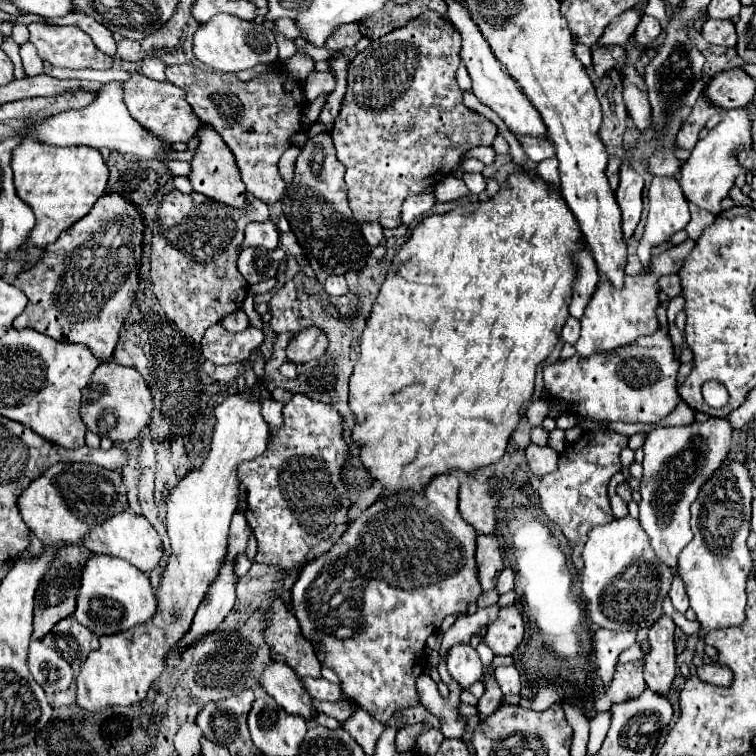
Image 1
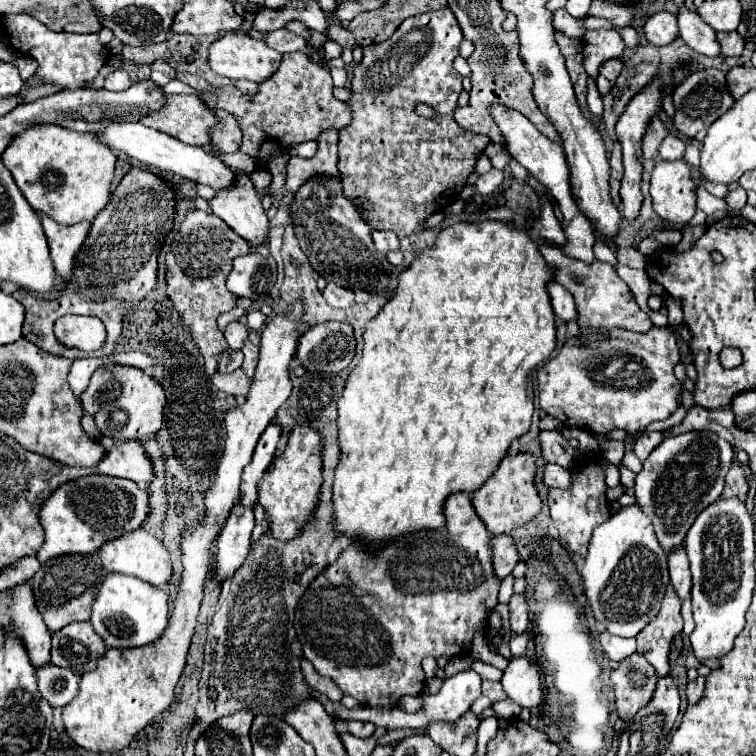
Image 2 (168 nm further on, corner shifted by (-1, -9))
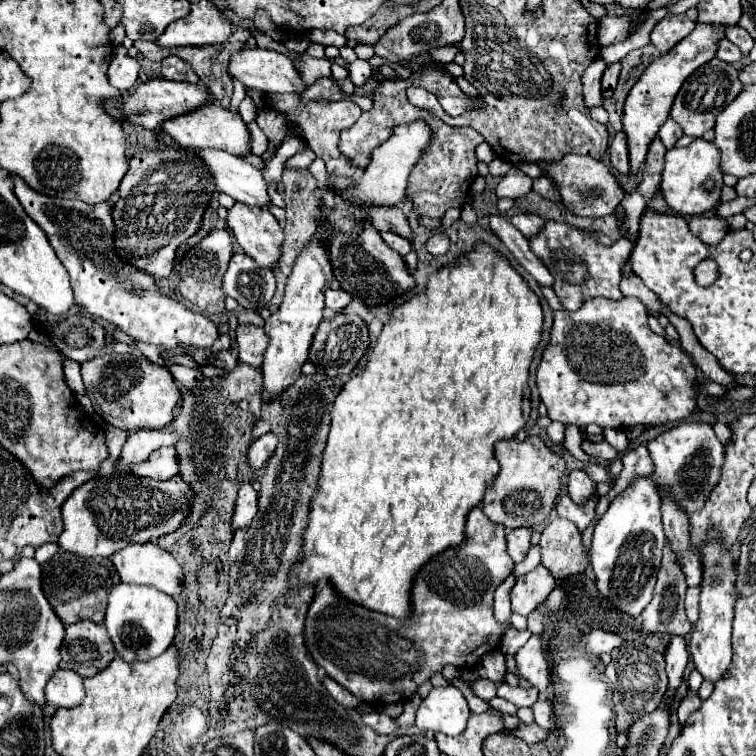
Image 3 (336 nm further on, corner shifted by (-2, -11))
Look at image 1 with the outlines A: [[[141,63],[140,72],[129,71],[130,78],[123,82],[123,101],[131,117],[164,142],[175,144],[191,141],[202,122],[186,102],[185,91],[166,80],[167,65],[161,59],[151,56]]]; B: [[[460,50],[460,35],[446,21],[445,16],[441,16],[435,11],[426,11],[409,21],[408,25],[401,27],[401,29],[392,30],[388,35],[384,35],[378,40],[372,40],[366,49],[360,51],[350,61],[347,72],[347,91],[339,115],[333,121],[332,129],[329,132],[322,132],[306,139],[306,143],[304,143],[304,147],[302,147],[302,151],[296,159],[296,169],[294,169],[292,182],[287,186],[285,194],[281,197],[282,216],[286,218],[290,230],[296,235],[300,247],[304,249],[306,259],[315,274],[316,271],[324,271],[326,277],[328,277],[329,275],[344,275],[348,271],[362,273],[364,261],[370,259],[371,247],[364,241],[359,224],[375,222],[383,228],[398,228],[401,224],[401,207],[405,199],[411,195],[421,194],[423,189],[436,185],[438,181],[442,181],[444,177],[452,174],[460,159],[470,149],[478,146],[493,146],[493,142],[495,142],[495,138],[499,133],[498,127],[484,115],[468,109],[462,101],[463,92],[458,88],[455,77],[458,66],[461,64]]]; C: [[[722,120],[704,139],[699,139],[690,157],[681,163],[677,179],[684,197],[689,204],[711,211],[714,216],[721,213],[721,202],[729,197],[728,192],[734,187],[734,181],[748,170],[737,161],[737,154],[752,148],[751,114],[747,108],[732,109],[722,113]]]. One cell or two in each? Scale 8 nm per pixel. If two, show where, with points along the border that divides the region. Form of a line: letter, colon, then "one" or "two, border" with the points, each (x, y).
A: two, border (139, 72), (155, 80), (165, 80)
B: two, border (329, 132), (336, 157), (344, 168), (343, 178), (349, 209), (358, 224)
C: one

